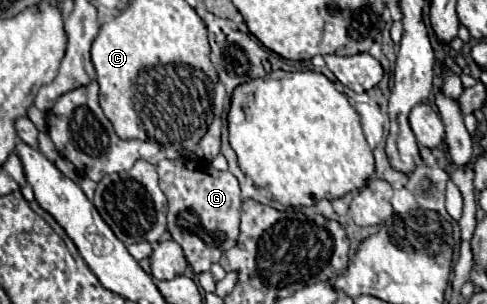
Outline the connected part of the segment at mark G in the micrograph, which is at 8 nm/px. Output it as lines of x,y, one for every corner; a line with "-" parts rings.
161,160
157,164
159,184
169,200
167,230
171,238
183,248
187,262
195,274
209,272
221,254
235,246
239,236
239,182
225,170
215,170
209,162
195,160

